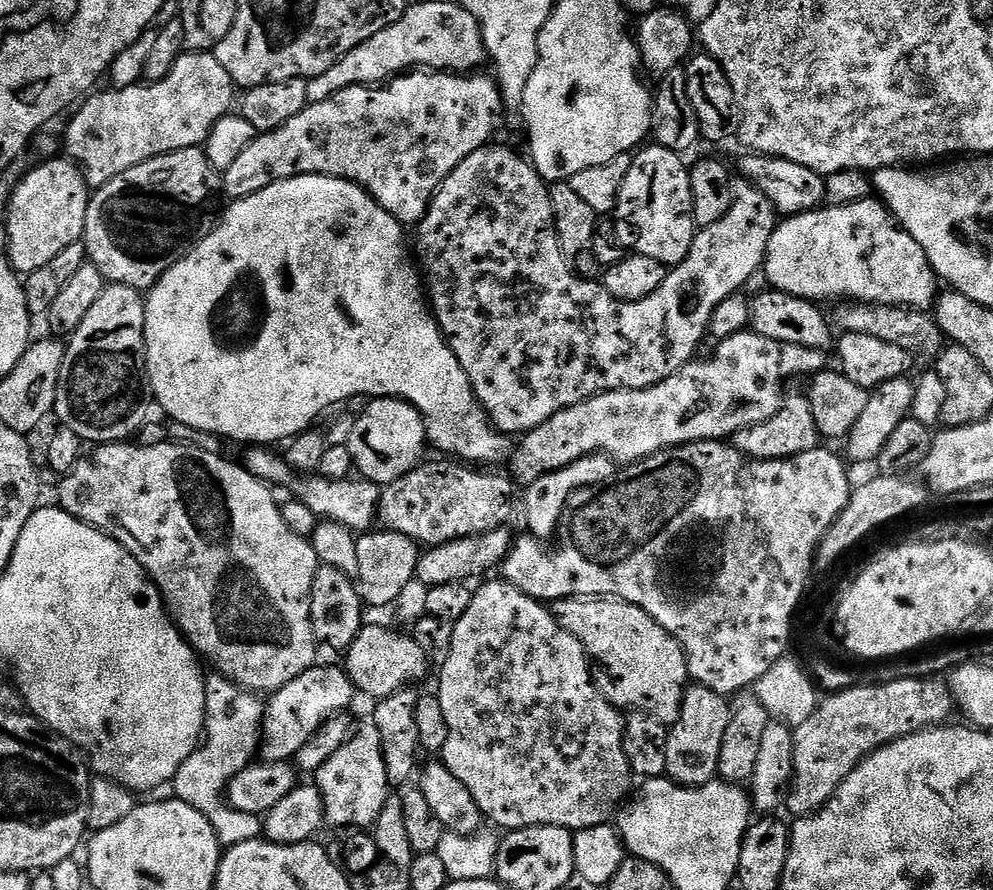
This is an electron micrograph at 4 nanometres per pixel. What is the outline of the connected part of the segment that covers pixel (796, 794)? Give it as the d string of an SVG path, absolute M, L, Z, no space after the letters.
M913 678L895 680L889 684L877 682L869 688L849 686L843 692L828 694L820 701L817 712L806 722L798 725L794 732L794 770L792 783L786 793L786 808L792 818L812 816L819 812L842 786L846 779L871 752L901 740L903 736L913 736L915 732L923 732L925 728L934 728L945 723L948 715L954 712L954 699L951 687L943 684L940 678Z

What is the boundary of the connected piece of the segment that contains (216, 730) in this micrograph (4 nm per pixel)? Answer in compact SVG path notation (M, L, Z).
M212 674L207 677L207 682L208 719L206 721L206 739L196 749L196 753L193 756L186 758L186 762L180 767L176 777L171 780L170 788L176 791L173 792L175 799L186 802L186 806L194 806L194 810L198 810L208 819L210 826L214 826L221 845L233 848L242 842L259 840L262 836L261 817L254 814L242 814L242 810L231 808L228 805L226 793L228 791L228 783L238 775L242 767L240 755L244 752L244 744L259 745L261 743L266 704L257 693L241 688L240 685L233 682L233 680L226 679L225 676Z

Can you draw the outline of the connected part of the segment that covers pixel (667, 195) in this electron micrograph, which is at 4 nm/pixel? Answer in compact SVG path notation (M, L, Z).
M653 143L652 148L644 146L639 149L632 156L632 166L628 171L626 178L624 179L623 186L620 188L620 197L616 200L616 210L614 213L614 220L616 223L616 229L619 232L619 239L623 241L625 245L629 244L631 251L637 256L645 256L646 258L654 258L658 262L662 262L665 266L675 266L682 261L688 259L690 250L692 249L692 243L696 237L698 231L698 225L694 218L694 202L692 201L692 187L690 186L690 168L686 163L684 165L685 157L681 153L674 150L666 150L658 143Z

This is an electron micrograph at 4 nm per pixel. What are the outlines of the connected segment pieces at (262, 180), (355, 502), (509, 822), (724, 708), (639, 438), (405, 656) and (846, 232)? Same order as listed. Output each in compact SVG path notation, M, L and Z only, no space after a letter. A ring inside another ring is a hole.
M412 70L407 74L401 74L389 79L383 86L347 88L338 93L333 99L323 100L317 104L309 103L308 107L302 110L302 114L298 114L298 118L290 118L290 122L286 122L286 126L282 126L273 132L259 133L256 140L250 142L250 146L246 146L243 154L230 165L230 170L226 170L222 174L223 195L232 200L241 200L250 194L258 194L258 190L266 190L266 186L270 186L279 180L289 180L295 176L333 176L339 180L348 180L364 189L401 226L409 226L408 224L412 224L412 226L419 225L420 221L428 213L428 208L431 207L432 200L436 197L436 191L444 185L446 178L450 178L452 171L462 162L466 162L466 158L470 158L470 154L474 154L474 150L485 147L493 139L491 136L500 128L500 119L503 118L504 112L506 113L506 105L503 97L500 96L499 83L491 75L488 75L489 77L480 75L437 72L435 70Z
M252 446L245 452L248 453L242 457L242 463L250 474L254 474L269 486L281 484L282 487L288 488L293 483L291 495L306 506L310 506L310 510L314 510L314 514L321 521L340 523L357 534L369 531L377 523L381 485L375 484L373 480L363 478L327 480L325 476L319 474L297 475L287 459L281 453L279 456L271 447Z
M503 579L491 580L484 582L489 584L481 583L481 588L477 587L473 591L470 610L466 610L466 614L462 614L462 618L455 621L454 646L450 650L450 658L446 658L446 662L439 669L438 695L442 702L442 717L445 721L448 720L448 741L442 750L442 763L466 786L482 816L489 821L492 819L498 827L504 828L503 830L534 826L558 826L579 830L607 824L613 819L612 815L615 817L621 811L622 805L634 792L634 773L624 749L624 720L621 709L610 703L601 692L599 683L594 679L594 668L590 663L588 651L582 646L582 642L578 642L574 634L567 632L541 601L528 596Z
M692 686L684 693L684 705L682 714L676 723L671 725L668 733L668 746L666 750L667 775L677 784L683 784L686 788L699 788L701 784L711 784L717 779L720 770L720 755L726 738L726 732L730 730L734 708L725 697L719 696L714 690Z
M751 330L734 334L719 341L715 346L716 353L713 354L712 360L697 359L695 362L689 362L670 378L654 386L638 390L627 388L621 392L602 392L578 406L570 406L554 414L554 418L527 433L521 439L524 441L515 445L510 457L511 475L521 485L527 486L551 472L563 470L578 462L583 456L603 454L611 456L617 465L631 466L667 448L677 448L699 440L723 441L725 438L735 437L743 428L749 428L758 422L766 422L774 418L774 414L778 414L786 399L784 383L791 376L807 377L809 374L825 371L826 368L825 353L810 350L806 346L790 346L786 342L774 342L770 338L762 338Z
M365 623L358 638L346 649L348 656L342 661L342 667L348 673L348 679L357 693L373 696L373 701L385 700L390 694L416 686L419 680L428 676L429 656L411 634L404 636L392 628L383 628L380 624Z
M869 198L867 200L859 200L853 204L846 206L821 206L814 212L803 212L797 216L790 216L781 219L777 223L774 234L768 243L768 253L764 259L763 275L768 275L768 280L773 289L777 292L785 292L786 294L794 294L798 298L806 298L813 302L825 302L824 300L832 300L831 302L840 302L847 298L852 302L861 304L901 304L904 308L919 308L928 310L937 303L938 291L936 292L936 284L938 285L938 277L932 270L932 263L926 258L926 254L922 250L922 246L918 246L918 242L914 242L914 238L908 231L896 223L891 212L884 207L879 199Z

